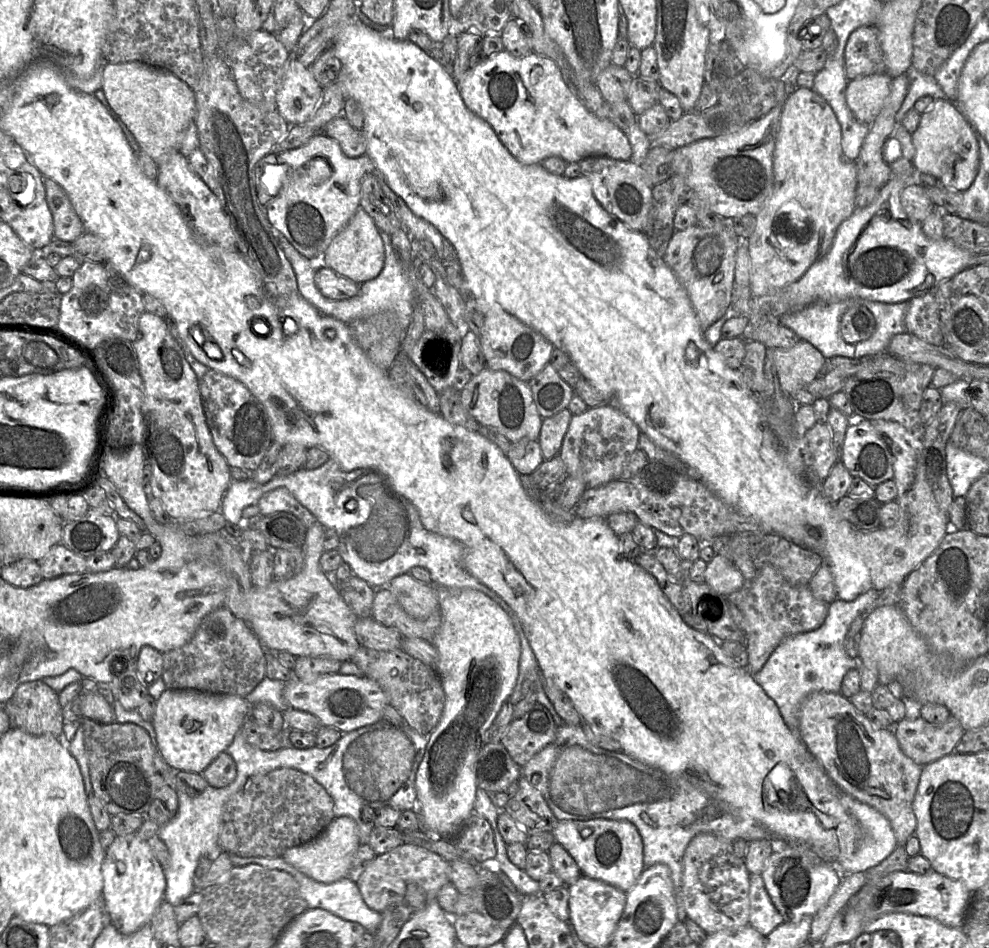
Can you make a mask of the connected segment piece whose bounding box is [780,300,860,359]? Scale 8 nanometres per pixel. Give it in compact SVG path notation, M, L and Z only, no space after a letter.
M851 300L833 303L815 303L800 311L791 312L782 316L780 323L790 328L800 339L811 343L826 359L836 356L854 358L854 344L845 342L840 332L841 317L852 304L860 303Z

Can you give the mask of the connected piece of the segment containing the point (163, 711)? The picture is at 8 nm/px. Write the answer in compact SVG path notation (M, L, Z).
M167 689L157 701L152 720L158 751L178 772L203 773L221 753L227 751L250 716L251 707L237 695Z

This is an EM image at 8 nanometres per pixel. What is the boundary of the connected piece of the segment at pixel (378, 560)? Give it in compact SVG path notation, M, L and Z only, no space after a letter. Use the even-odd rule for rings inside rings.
M329 458L322 466L307 470L300 468L287 476L275 475L268 483L258 484L251 478L245 481L232 481L225 493L220 512L231 526L244 526L243 510L257 505L259 499L266 493L277 488L287 489L291 495L307 508L324 527L332 529L339 538L337 548L342 561L347 563L352 575L366 581L371 587L389 587L395 577L407 574L414 567L422 567L429 571L430 584L436 587L450 589L471 588L479 590L501 605L503 600L485 584L472 576L463 566L464 548L458 542L437 535L425 529L416 508L391 486L387 477L375 469L359 468L349 472L342 471L336 461Z

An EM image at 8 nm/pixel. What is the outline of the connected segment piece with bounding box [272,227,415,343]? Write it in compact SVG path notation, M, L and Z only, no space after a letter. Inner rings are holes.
M273 227L272 231L273 234L275 234L280 239L281 244L286 253L285 255L288 257L288 260L292 264L297 280L298 293L302 298L304 298L307 302L313 305L320 313L336 318L345 323L350 323L358 319L368 318L374 314L383 311L393 311L399 325L401 326L401 343L402 343L402 336L404 335L404 332L406 331L410 323L413 308L415 307L415 298L412 295L412 285L414 286L414 274L409 269L407 269L407 267L401 262L401 260L397 256L392 246L391 237L387 233L385 233L382 230L379 231L383 241L385 253L384 265L379 275L374 279L371 279L360 284L359 292L356 296L343 300L331 300L324 297L315 284L315 273L317 270L317 266L322 265L319 263L320 260L311 260L301 255L279 230Z

